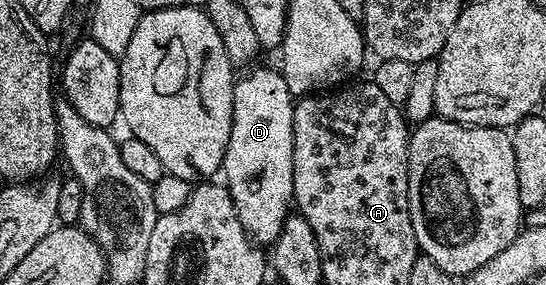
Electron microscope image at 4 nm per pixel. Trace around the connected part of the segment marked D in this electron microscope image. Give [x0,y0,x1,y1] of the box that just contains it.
[223,67,295,245]

